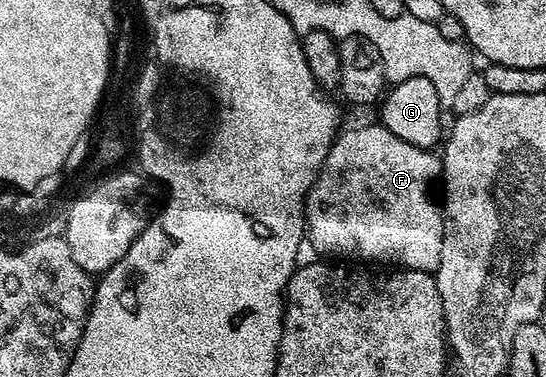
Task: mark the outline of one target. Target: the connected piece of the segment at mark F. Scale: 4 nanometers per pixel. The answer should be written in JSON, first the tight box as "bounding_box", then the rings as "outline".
{"bounding_box":[305,124,445,272],"outline":[[[374,124],[374,126],[357,126],[354,130],[348,130],[348,128],[342,129],[340,133],[337,135],[337,139],[333,141],[333,146],[327,152],[327,156],[325,157],[325,163],[321,165],[321,171],[317,174],[317,179],[313,182],[313,187],[309,189],[309,195],[305,198],[305,228],[307,231],[307,241],[316,248],[318,255],[321,256],[329,256],[325,254],[338,254],[338,259],[341,260],[360,260],[365,264],[373,264],[369,262],[390,262],[388,265],[393,268],[400,268],[403,270],[427,270],[430,272],[436,271],[437,265],[439,264],[439,256],[443,252],[443,232],[445,231],[445,219],[443,217],[443,210],[440,205],[437,206],[433,203],[433,198],[429,195],[429,185],[432,184],[433,181],[438,181],[441,178],[441,160],[440,157],[433,150],[424,150],[423,148],[419,148],[415,144],[407,144],[407,140],[399,140],[399,136],[395,136],[395,132],[391,132],[387,127],[382,126],[380,124]]]}

